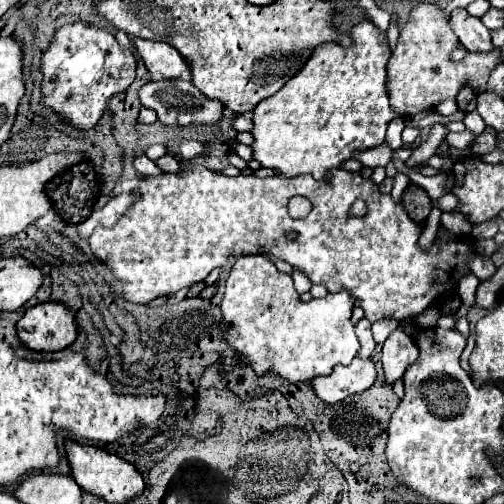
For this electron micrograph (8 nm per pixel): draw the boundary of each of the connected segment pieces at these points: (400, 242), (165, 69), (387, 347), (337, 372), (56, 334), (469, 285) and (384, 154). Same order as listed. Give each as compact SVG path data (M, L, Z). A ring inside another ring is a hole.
M197 165L197 167L181 167L181 173L179 173L179 175L165 173L165 175L161 175L161 177L145 177L145 179L139 183L137 191L141 193L141 199L133 205L133 209L131 209L127 215L121 217L121 221L119 221L115 227L111 227L111 229L99 227L99 229L95 229L93 235L89 237L89 243L91 243L93 253L95 253L99 259L111 263L111 271L115 273L115 277L121 279L121 281L125 283L125 285L123 285L125 299L129 299L129 301L133 301L133 303L151 303L153 299L157 299L157 297L161 297L161 295L177 293L177 291L183 289L183 287L191 287L193 283L203 281L215 267L223 267L223 263L225 263L227 257L231 257L231 255L239 257L239 255L249 255L249 253L253 255L253 253L267 251L267 253L271 253L271 255L275 255L275 257L279 257L279 259L285 259L285 261L291 263L293 267L303 269L303 271L307 273L307 277L309 277L313 283L325 285L331 293L341 291L341 289L349 291L349 293L355 297L357 307L361 307L361 309L365 311L365 317L367 317L371 323L375 323L375 321L379 321L379 319L397 319L397 321L401 321L401 319L415 317L415 315L423 313L423 311L425 311L429 305L433 305L437 299L441 299L443 295L447 295L449 291L453 291L453 289L457 287L457 281L459 281L463 275L471 273L471 269L469 269L467 263L477 255L477 251L475 251L475 241L471 241L471 239L461 239L461 237L449 237L447 243L443 243L443 245L439 245L437 241L433 241L429 249L419 247L417 241L419 241L419 237L421 237L421 233L423 233L423 229L425 229L427 223L425 223L425 221L421 221L421 223L413 221L413 219L407 215L407 211L403 209L403 205L395 203L391 195L379 191L379 185L375 185L371 179L363 179L359 173L351 173L351 171L345 171L345 169L331 169L329 181L315 181L311 175L297 175L297 177L291 177L291 179L289 179L289 177L283 177L283 175L265 177L265 179L255 177L255 175L227 177L227 175L223 175L223 173L215 173L215 171L203 169L203 165ZM293 195L305 195L307 199L311 199L313 209L311 209L311 213L309 213L305 219L291 219L291 217L289 217L289 213L287 213L287 201L289 201L289 197L293 197ZM357 199L363 199L363 201L367 203L367 215L365 215L365 217L351 217L351 215L349 215L349 207L351 207L353 201L357 201Z
M133 39L139 51L139 57L143 59L145 67L153 77L161 79L179 79L187 77L191 73L189 61L173 49L169 43L159 41L147 41L147 39Z
M393 331L381 349L385 381L393 383L403 377L405 369L419 359L419 349L405 331Z
M355 357L349 367L335 365L331 375L321 375L313 379L313 389L317 397L325 403L335 403L353 393L363 393L377 379L377 369L373 359Z
M47 301L25 311L19 321L19 339L35 351L59 351L77 339L77 317L59 303Z
M467 275L463 283L459 283L457 295L460 297L462 305L469 308L475 305L475 298L477 297L477 287L479 287L479 279L475 275Z
M383 143L381 147L371 147L369 151L355 153L355 159L361 161L363 165L371 167L371 169L373 167L385 167L389 163L389 159L391 159L391 147Z

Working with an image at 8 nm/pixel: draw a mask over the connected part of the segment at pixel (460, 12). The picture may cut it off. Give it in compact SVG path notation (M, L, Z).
M455 9L451 13L451 27L467 50L487 52L493 49L489 29L481 19L471 17L465 9Z

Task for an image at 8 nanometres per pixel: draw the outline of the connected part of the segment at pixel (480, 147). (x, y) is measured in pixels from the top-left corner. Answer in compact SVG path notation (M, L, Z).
M492 127L486 129L476 137L471 149L475 154L487 154L496 148L496 131Z

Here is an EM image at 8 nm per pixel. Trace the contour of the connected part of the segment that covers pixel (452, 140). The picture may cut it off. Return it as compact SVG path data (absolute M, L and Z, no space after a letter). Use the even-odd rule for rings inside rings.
M465 129L463 133L447 133L447 137L445 137L445 141L447 141L449 145L457 147L457 149L467 149L467 147L471 147L473 139L475 139L475 135L473 135L469 129Z

